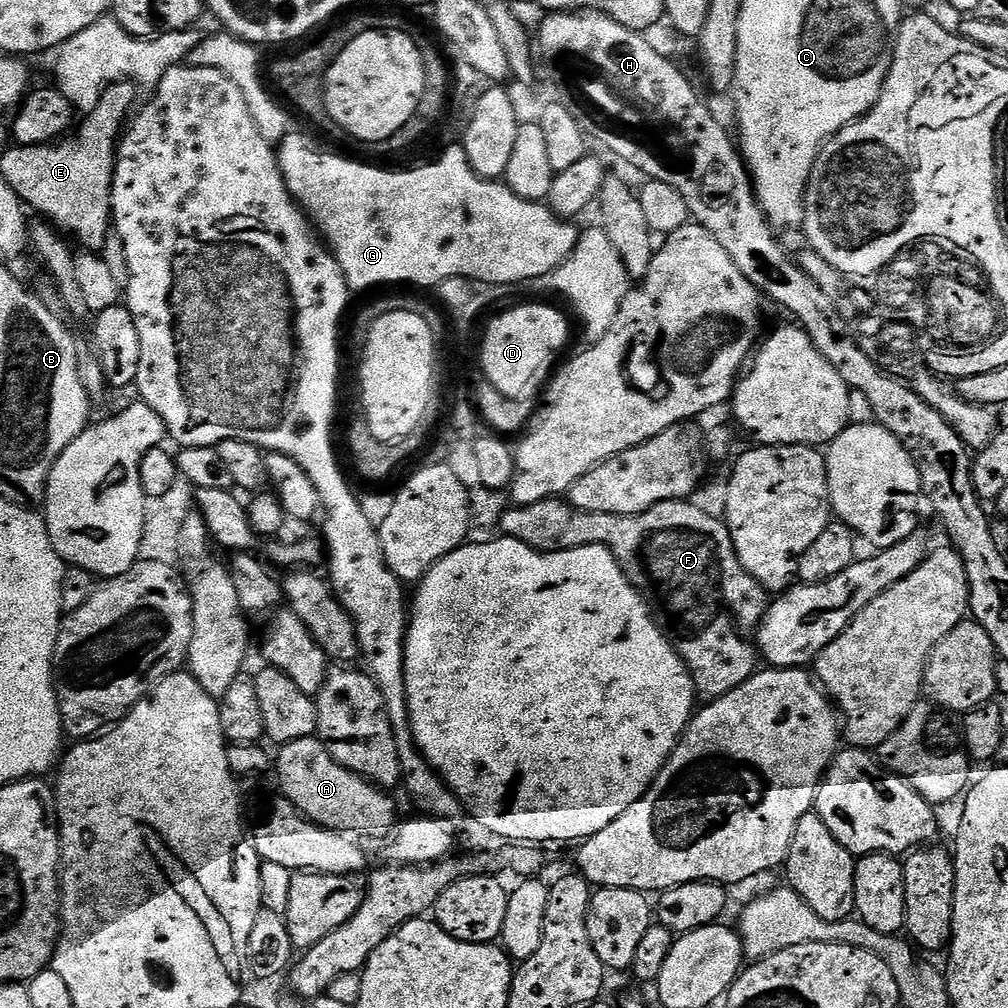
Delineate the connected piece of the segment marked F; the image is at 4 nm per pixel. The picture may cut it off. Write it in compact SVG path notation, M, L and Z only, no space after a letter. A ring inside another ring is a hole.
M560 498L550 500L539 500L533 504L521 504L512 506L512 509L501 511L498 521L499 531L503 535L514 538L526 546L536 548L539 552L561 552L567 548L577 548L583 544L600 544L612 552L612 556L618 562L618 566L624 571L624 577L632 583L633 588L641 593L645 604L648 606L648 612L652 615L653 622L658 626L658 630L668 639L674 651L680 655L681 662L688 668L689 674L692 675L692 686L697 693L704 698L715 698L724 696L730 690L734 690L740 684L745 684L758 668L758 652L754 647L754 633L759 625L760 617L764 615L765 608L770 603L770 596L767 591L760 587L760 583L744 569L738 562L736 551L732 545L732 539L728 533L728 526L724 523L719 515L711 516L704 508L699 508L696 504L688 504L687 499L682 500L660 500L654 506L650 506L644 512L623 516L622 514L606 514L605 512L584 512L580 508L574 508L571 504Z

